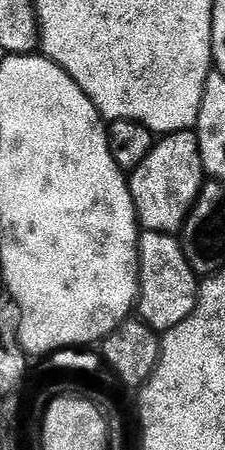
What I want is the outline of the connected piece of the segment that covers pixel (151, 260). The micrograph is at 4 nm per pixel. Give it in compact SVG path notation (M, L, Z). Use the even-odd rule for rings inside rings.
M143 232L138 239L138 269L146 274L138 283L137 316L155 331L184 323L198 302L200 277L188 263L181 240L172 233Z

